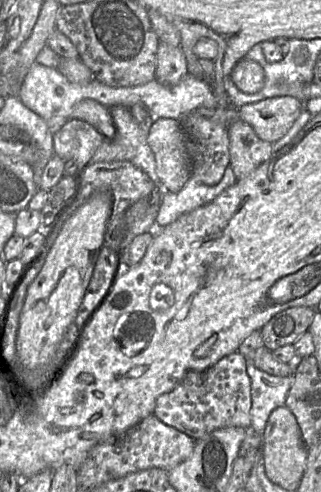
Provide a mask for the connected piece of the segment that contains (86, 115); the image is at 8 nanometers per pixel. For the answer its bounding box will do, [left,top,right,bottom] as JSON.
[70,99,116,139]

